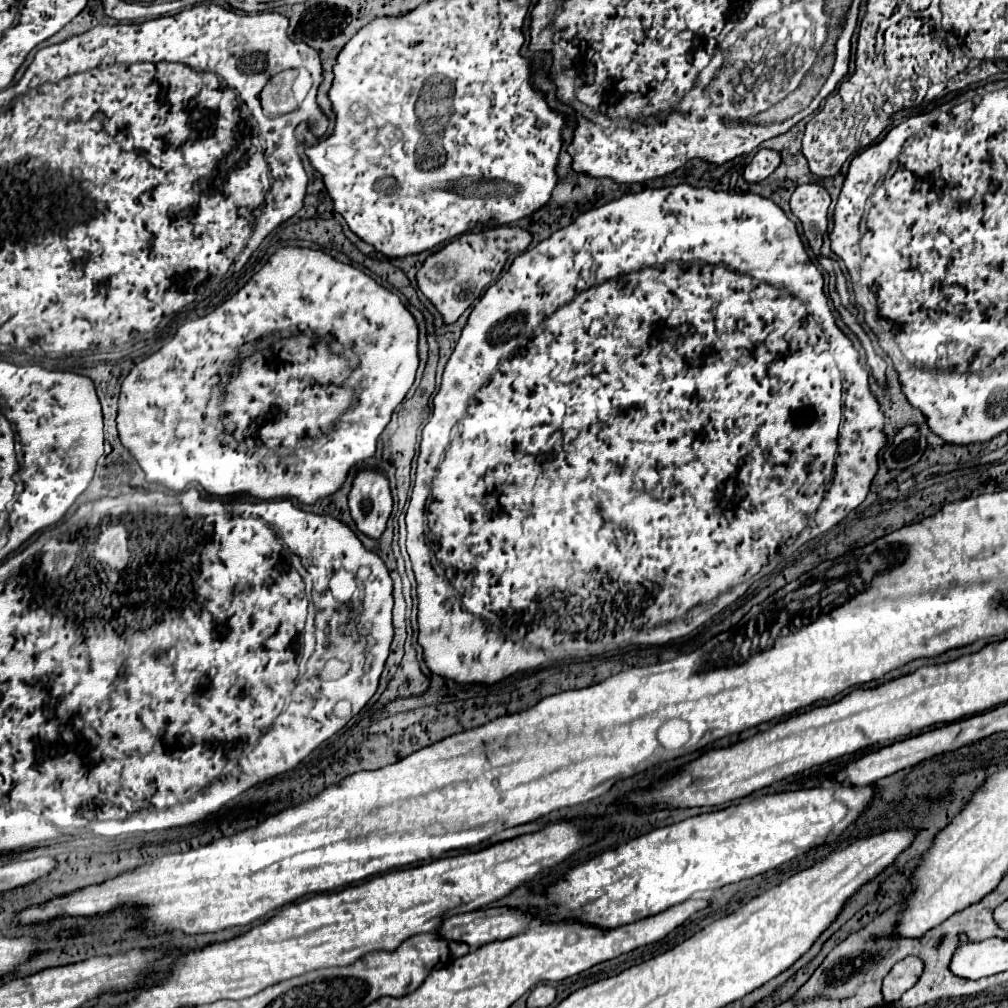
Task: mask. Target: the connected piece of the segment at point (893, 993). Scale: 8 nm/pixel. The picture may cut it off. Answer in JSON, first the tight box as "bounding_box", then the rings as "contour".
{"bounding_box":[883,958,923,1004],"contour":[[[905,958],[897,962],[897,966],[893,966],[893,970],[883,980],[885,1002],[889,1004],[889,1002],[899,1000],[901,994],[919,980],[921,970],[923,970],[923,964],[917,958]]]}

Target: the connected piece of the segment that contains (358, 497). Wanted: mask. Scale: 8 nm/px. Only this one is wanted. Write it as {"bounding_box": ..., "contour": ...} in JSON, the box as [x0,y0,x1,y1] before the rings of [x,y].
{"bounding_box":[347,468,393,538],"contour":[[[359,468],[347,500],[357,528],[369,538],[379,538],[385,530],[393,506],[385,472],[373,468]]]}

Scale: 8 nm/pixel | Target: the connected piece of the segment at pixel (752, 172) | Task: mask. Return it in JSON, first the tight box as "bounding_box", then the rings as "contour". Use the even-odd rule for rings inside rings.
{"bounding_box":[743,148,781,184],"contour":[[[769,148],[757,150],[757,154],[753,156],[753,160],[745,166],[745,172],[743,172],[745,182],[755,184],[755,182],[765,180],[765,178],[779,166],[779,162],[781,162],[779,152],[769,150]]]}

